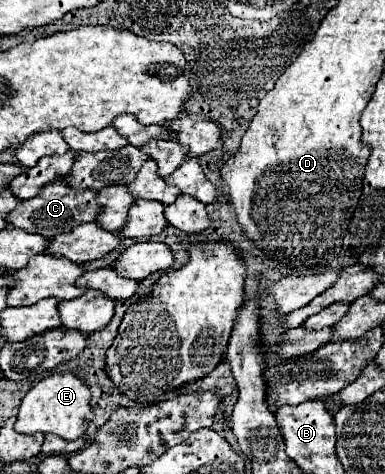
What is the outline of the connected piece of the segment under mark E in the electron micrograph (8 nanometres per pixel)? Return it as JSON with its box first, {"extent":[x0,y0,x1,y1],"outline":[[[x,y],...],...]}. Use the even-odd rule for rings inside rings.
{"extent":[17,372,93,440],"outline":[[[61,372],[55,376],[47,376],[43,380],[39,380],[23,398],[19,414],[17,414],[17,432],[21,434],[57,434],[65,440],[77,440],[85,434],[89,422],[93,420],[93,412],[91,412],[91,390],[85,384],[85,380],[81,380],[79,376],[75,376],[73,372]]]}

